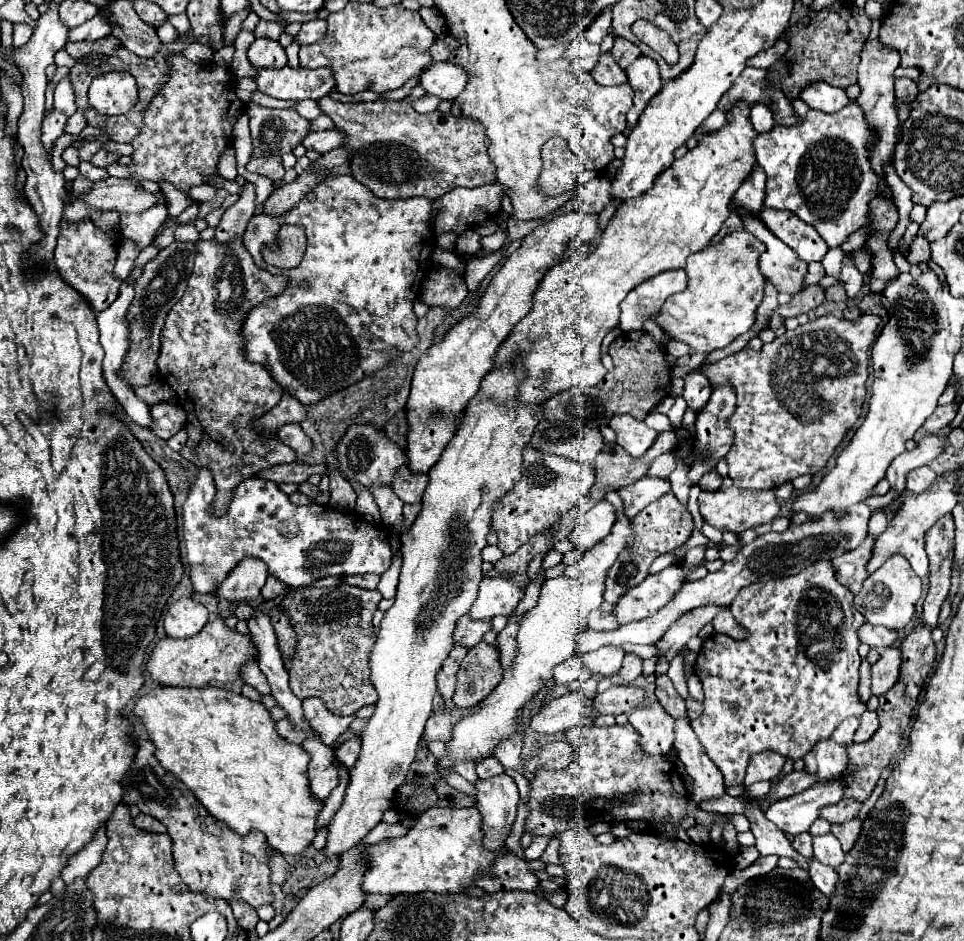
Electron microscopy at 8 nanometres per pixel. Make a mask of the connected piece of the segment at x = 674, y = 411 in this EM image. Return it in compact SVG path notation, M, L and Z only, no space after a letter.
M677 397L677 399L675 399L675 405L673 405L673 407L669 409L669 413L667 413L673 429L677 429L677 431L681 429L681 419L683 419L685 409L687 409L687 403L685 403L681 397Z

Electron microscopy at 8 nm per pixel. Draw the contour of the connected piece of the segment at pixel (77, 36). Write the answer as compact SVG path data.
M103 9L99 15L89 19L87 23L69 31L69 41L97 41L111 35L111 21L109 11Z

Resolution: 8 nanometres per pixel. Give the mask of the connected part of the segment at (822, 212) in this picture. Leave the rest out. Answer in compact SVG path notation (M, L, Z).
M849 103L843 111L823 113L811 109L801 125L795 127L773 127L769 133L755 137L753 151L757 163L767 173L765 207L785 209L795 213L805 223L813 225L829 247L839 247L851 233L869 223L869 203L879 191L879 175L869 163L869 147L877 143L877 133L869 127L863 109L857 103Z

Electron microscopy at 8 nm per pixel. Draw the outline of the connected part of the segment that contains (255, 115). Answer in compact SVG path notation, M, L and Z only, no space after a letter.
M249 103L247 113L251 117L251 157L269 157L293 151L311 131L311 121L303 119L291 109L265 109Z

